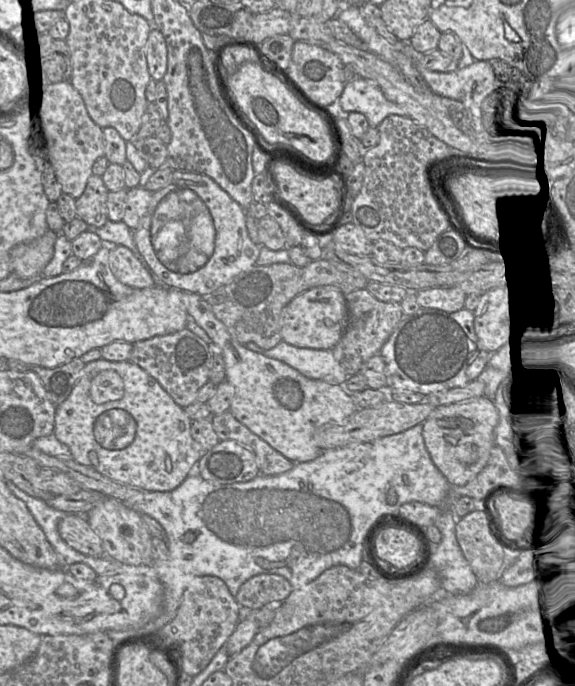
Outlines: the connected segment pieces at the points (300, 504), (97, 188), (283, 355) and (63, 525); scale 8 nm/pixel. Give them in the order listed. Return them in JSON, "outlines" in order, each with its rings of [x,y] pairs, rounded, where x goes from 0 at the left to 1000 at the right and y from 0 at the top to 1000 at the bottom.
{"outlines":[[[[725,618],[645,644],[562,657],[546,671],[513,675],[504,685],[485,692],[449,692],[430,703],[393,707],[329,692],[299,716],[224,717],[224,724],[212,733],[275,759],[290,784],[289,813],[249,822],[263,825],[285,856],[277,897],[249,914],[254,921],[275,920],[290,910],[306,897],[327,850],[341,841],[379,841],[409,867],[426,847],[450,837],[487,838],[504,848],[510,859],[518,859],[576,827],[602,825],[623,831],[633,816],[643,824],[647,776],[673,754],[696,749],[692,745],[699,735],[717,730],[770,739],[755,764],[765,773],[769,786],[765,792],[753,793],[755,809],[748,827],[762,837],[769,859],[786,866],[814,866],[833,853],[833,845],[795,789],[795,755],[776,741],[783,711],[739,652],[734,618]]],[[[158,255],[144,283],[132,290],[134,316],[155,331],[174,332],[188,322],[186,289],[190,277],[177,258]]],[[[487,499],[456,517],[485,525],[520,541],[525,547],[574,560],[597,560],[607,547],[584,526],[576,510],[520,507]]],[[[117,749],[101,764],[106,784],[127,800],[155,810],[181,810],[177,792],[144,751]]]]}

